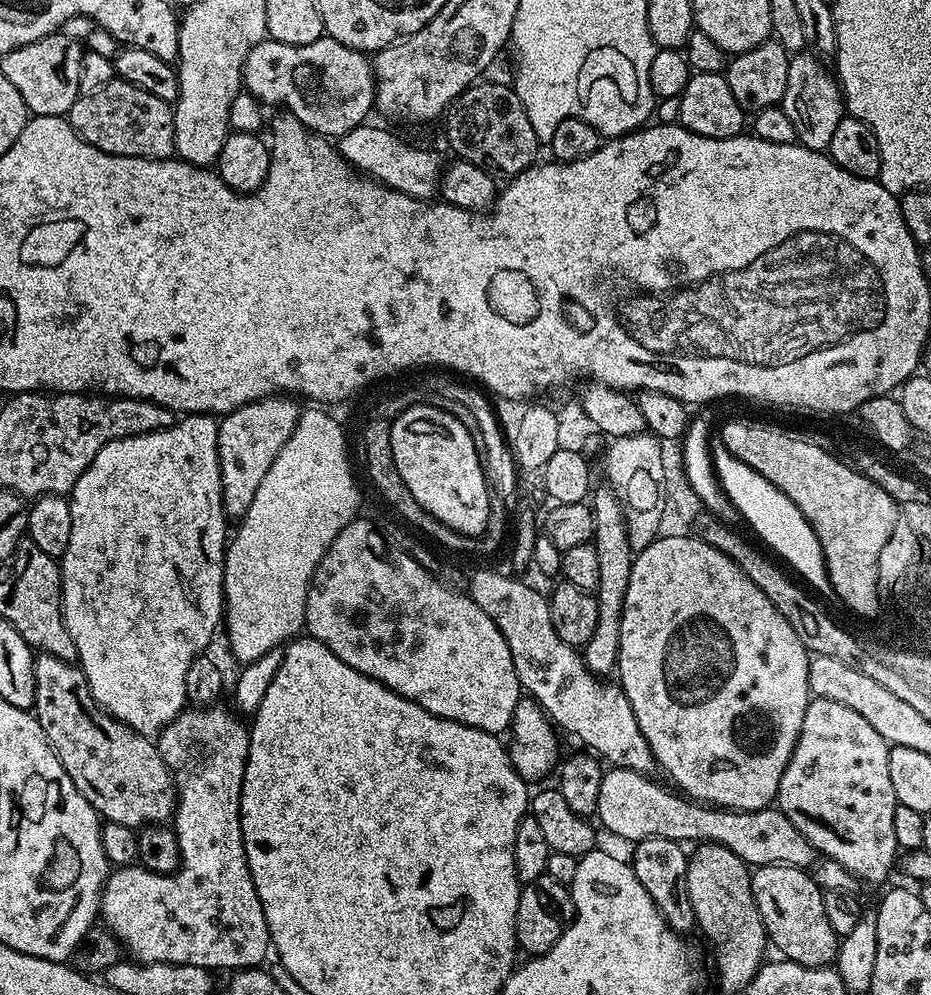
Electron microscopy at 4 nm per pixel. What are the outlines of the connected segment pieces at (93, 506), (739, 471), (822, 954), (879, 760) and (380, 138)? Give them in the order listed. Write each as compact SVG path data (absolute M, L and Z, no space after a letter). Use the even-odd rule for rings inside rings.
M188 414L183 418L177 419L176 423L171 424L169 428L163 428L157 432L147 432L146 434L138 434L137 436L120 436L116 440L106 442L106 446L102 446L102 450L98 450L98 454L94 458L94 462L90 462L90 466L82 474L82 478L78 478L78 482L72 487L68 505L70 506L70 542L66 546L64 555L59 557L60 566L60 603L64 609L64 621L66 622L66 630L70 630L70 638L74 638L76 643L76 660L78 667L84 671L84 677L88 683L88 689L92 692L92 697L96 703L109 712L116 720L121 720L126 726L130 726L138 734L152 738L166 727L173 718L183 712L186 707L186 670L190 670L190 662L194 657L201 655L205 651L204 648L212 640L212 635L219 629L222 624L224 614L224 554L226 551L226 541L230 536L230 528L228 532L229 521L224 515L224 503L222 502L222 478L220 477L220 463L218 462L218 430L220 429L217 417L212 414Z
M719 438L711 443L711 452L720 487L741 513L743 521L750 524L783 563L788 562L808 583L817 584L825 590L831 589L832 583L828 577L828 567L824 565L820 543L798 506L768 478L763 478L762 474L730 454Z
M762 865L752 872L752 893L754 902L758 906L758 914L764 923L764 930L768 933L771 947L777 948L779 955L785 960L793 960L802 966L823 968L831 965L836 959L838 937L826 918L824 892L816 884L813 877L803 868L794 865Z
M830 698L809 699L798 742L790 754L790 762L786 762L775 798L782 814L809 840L817 853L826 850L828 857L828 850L842 850L842 856L834 857L838 858L838 863L855 876L864 874L864 880L872 878L872 886L882 885L891 874L898 852L894 820L897 803L894 786L890 783L889 747L888 741L862 718L862 714L858 714L858 710L850 710L850 706L842 706L842 702L830 702ZM812 796L848 796L850 802L842 806L834 820L824 820L812 816Z
M373 122L354 126L347 134L339 137L340 155L356 169L357 172L379 180L388 188L402 194L410 194L419 200L426 200L437 195L440 187L442 163L440 156L432 148L419 148L416 144L407 144L400 136L395 136L388 128L379 128Z

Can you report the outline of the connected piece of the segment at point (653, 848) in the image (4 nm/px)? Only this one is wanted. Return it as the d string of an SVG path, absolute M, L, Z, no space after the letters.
M650 837L635 841L630 863L638 882L642 882L642 890L650 894L654 906L662 914L662 918L675 932L687 934L696 928L696 915L688 901L686 890L686 870L688 869L689 853L685 845L670 838Z

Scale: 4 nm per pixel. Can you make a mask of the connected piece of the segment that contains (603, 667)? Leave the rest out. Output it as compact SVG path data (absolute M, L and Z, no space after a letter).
M611 490L593 491L590 496L592 513L594 514L594 526L596 527L596 535L594 543L598 550L598 588L594 595L600 602L600 613L598 614L598 626L594 630L594 634L590 638L590 642L584 645L582 655L584 663L588 665L591 672L597 674L605 674L617 667L620 658L620 631L622 630L622 614L624 613L624 603L626 602L626 586L630 586L630 570L632 569L632 561L634 559L634 550L630 546L630 538L626 530L626 522L624 521L624 508L620 505L620 500L615 492Z

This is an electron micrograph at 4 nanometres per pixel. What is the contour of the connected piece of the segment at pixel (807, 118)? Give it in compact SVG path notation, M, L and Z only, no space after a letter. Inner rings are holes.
M805 50L795 53L789 59L790 74L786 78L786 94L782 106L790 122L794 122L794 134L804 147L815 152L824 152L830 146L830 138L834 138L834 130L838 122L846 114L844 93L840 90L840 82L830 71L821 57Z

